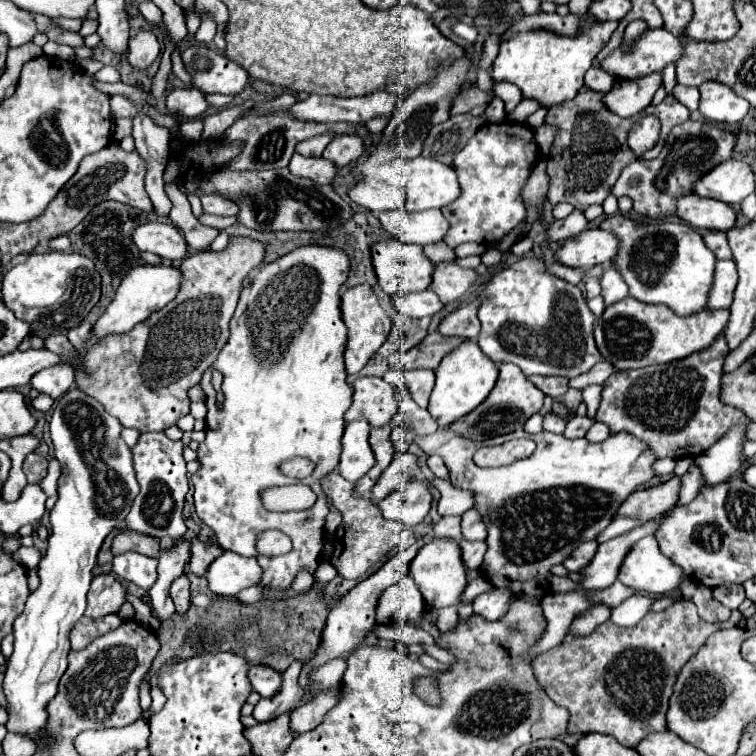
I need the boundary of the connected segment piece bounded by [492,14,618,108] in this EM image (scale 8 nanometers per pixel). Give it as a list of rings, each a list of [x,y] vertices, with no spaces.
[[[586,14],[580,24],[580,32],[574,38],[542,28],[516,32],[510,40],[500,44],[500,54],[492,68],[492,80],[516,84],[526,98],[538,100],[544,108],[572,100],[572,96],[576,96],[576,92],[584,86],[586,70],[592,66],[596,54],[608,44],[616,26],[618,22],[600,22],[592,14]]]

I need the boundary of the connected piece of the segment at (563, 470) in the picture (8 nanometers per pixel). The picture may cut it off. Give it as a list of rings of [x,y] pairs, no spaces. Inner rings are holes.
[[[438,428],[434,434],[428,434],[428,436],[418,436],[414,442],[428,455],[430,452],[444,458],[450,470],[450,482],[456,488],[474,490],[476,494],[474,506],[478,508],[480,516],[484,516],[488,526],[488,538],[486,538],[488,550],[484,554],[480,572],[496,588],[506,588],[512,594],[516,594],[516,598],[540,604],[540,600],[548,594],[548,586],[550,586],[540,572],[550,572],[554,564],[562,564],[572,554],[572,550],[578,548],[580,542],[594,540],[616,516],[616,510],[620,508],[620,504],[640,484],[656,476],[652,468],[652,464],[656,462],[656,456],[644,440],[638,440],[628,432],[610,434],[604,442],[588,442],[586,438],[570,440],[564,434],[552,434],[544,430],[538,434],[522,434],[522,436],[532,438],[538,444],[536,452],[526,460],[518,460],[510,466],[500,466],[500,468],[478,468],[472,462],[472,456],[482,446],[482,442],[464,438],[448,428]]]

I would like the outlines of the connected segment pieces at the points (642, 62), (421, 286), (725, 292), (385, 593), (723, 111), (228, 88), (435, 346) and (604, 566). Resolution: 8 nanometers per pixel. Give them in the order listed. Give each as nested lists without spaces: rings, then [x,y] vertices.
[[[656,28],[656,30],[648,30],[644,32],[644,36],[640,38],[640,44],[636,44],[636,52],[632,52],[632,56],[624,56],[620,54],[620,48],[604,62],[604,68],[610,66],[610,76],[616,80],[638,80],[642,76],[648,76],[652,72],[660,72],[666,64],[676,62],[680,56],[684,54],[684,46],[682,42],[670,34],[664,28]]]
[[[382,240],[376,246],[372,244],[372,262],[382,290],[390,296],[422,292],[428,290],[432,284],[434,264],[426,258],[422,248],[416,244],[400,244],[398,240]]]
[[[718,260],[716,280],[714,280],[708,308],[730,308],[736,284],[738,284],[736,262],[734,260]]]
[[[404,576],[398,584],[382,590],[380,600],[376,604],[376,622],[378,624],[394,624],[408,622],[418,624],[426,610],[426,602],[416,588],[412,576]]]
[[[704,82],[700,86],[700,112],[706,120],[710,122],[720,122],[720,124],[736,124],[740,122],[748,110],[750,104],[736,96],[732,88],[720,82]]]
[[[208,48],[210,68],[202,72],[194,72],[194,86],[202,92],[218,92],[218,94],[240,94],[250,84],[250,74],[236,62],[228,60],[216,50]]]
[[[432,332],[428,334],[418,346],[414,346],[412,350],[404,352],[396,364],[392,364],[390,368],[398,368],[402,372],[406,370],[416,370],[416,368],[430,368],[436,370],[438,364],[442,362],[442,358],[446,354],[450,354],[454,348],[458,348],[464,342],[464,338],[456,338],[456,336],[442,336],[440,332]]]
[[[660,516],[644,522],[642,526],[638,528],[632,528],[630,532],[622,534],[622,536],[616,536],[608,542],[602,542],[598,546],[598,552],[592,560],[592,564],[588,564],[582,574],[584,574],[584,580],[582,580],[582,586],[588,588],[588,590],[604,590],[608,588],[616,576],[618,576],[618,570],[626,558],[626,554],[630,552],[630,548],[644,536],[650,536],[658,530],[660,526]]]

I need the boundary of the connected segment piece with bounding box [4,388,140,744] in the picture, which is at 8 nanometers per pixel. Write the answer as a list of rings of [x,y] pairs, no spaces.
[[[70,388],[60,400],[54,404],[52,420],[50,420],[50,434],[54,442],[54,458],[62,466],[62,474],[58,478],[58,500],[50,512],[50,536],[48,536],[48,550],[42,556],[38,564],[38,576],[40,586],[28,596],[24,612],[14,622],[14,652],[10,656],[10,664],[6,666],[6,678],[4,678],[4,692],[8,698],[8,714],[10,720],[6,728],[16,734],[24,734],[36,744],[48,744],[50,740],[46,736],[40,736],[40,730],[46,726],[46,706],[56,696],[58,682],[68,666],[68,652],[70,642],[68,634],[74,628],[74,624],[80,620],[86,608],[86,592],[90,588],[92,580],[92,568],[96,566],[98,550],[104,542],[104,538],[118,528],[124,518],[128,516],[134,498],[140,492],[134,464],[132,464],[132,452],[122,440],[120,420],[110,416],[104,406],[94,400],[92,396],[80,392],[78,388]]]

